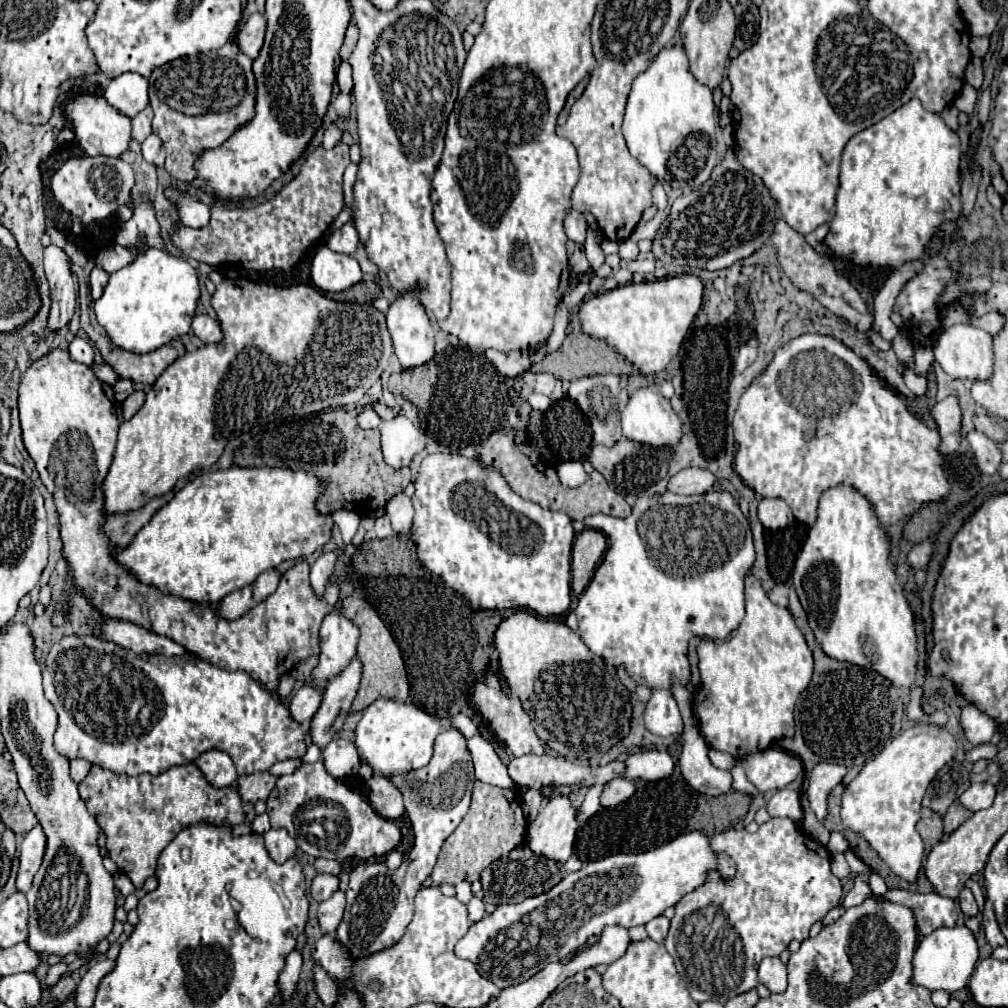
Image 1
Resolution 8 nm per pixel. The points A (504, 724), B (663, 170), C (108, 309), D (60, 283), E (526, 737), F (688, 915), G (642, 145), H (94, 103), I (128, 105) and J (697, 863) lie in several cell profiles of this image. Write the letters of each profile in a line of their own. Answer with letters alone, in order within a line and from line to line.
A E
B G
C
D
F
H
I
J

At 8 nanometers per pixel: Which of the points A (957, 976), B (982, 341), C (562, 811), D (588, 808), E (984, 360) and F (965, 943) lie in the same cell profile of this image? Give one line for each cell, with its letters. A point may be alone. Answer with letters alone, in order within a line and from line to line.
A F
B E
C
D

